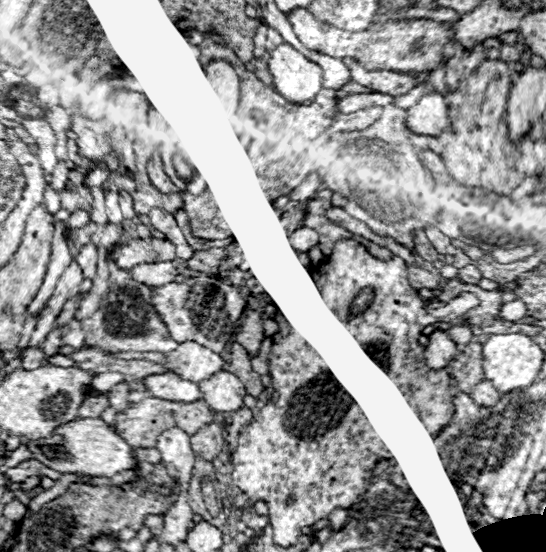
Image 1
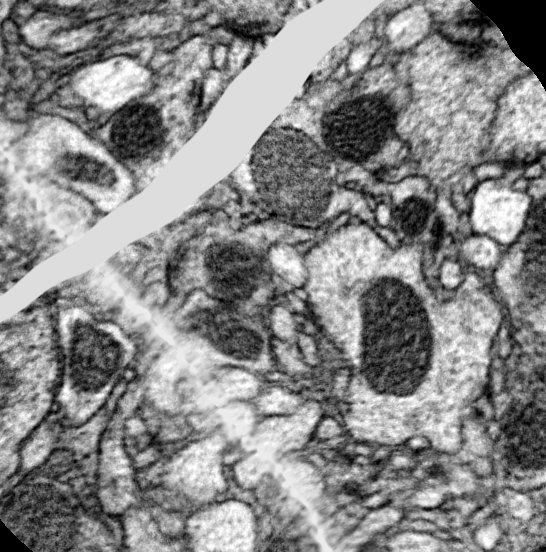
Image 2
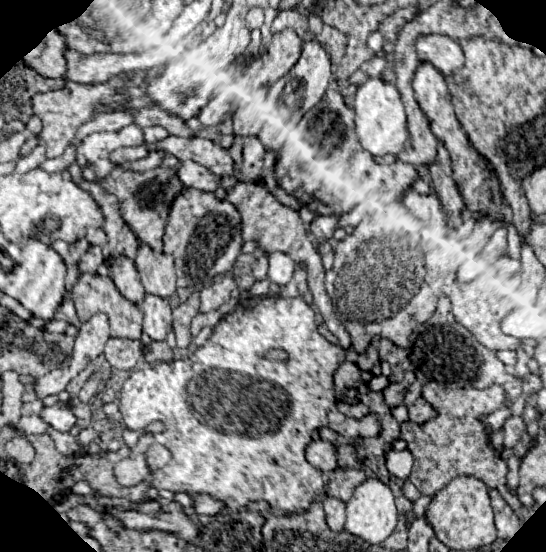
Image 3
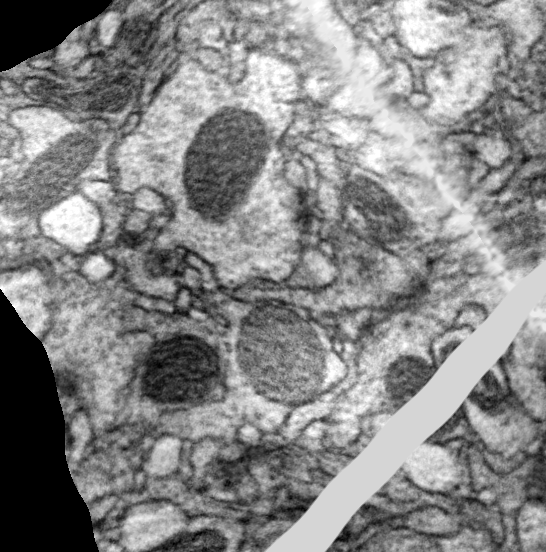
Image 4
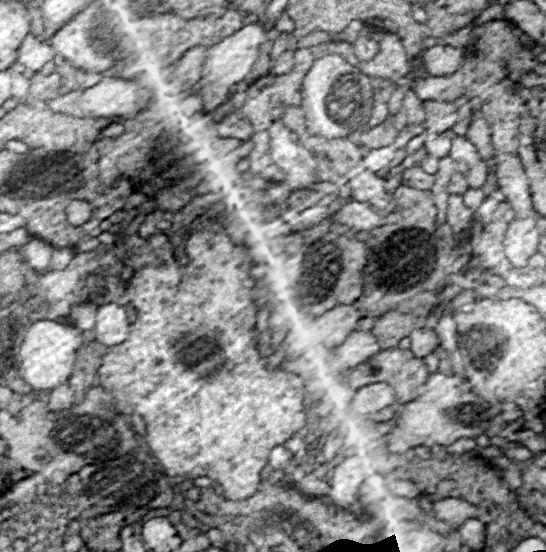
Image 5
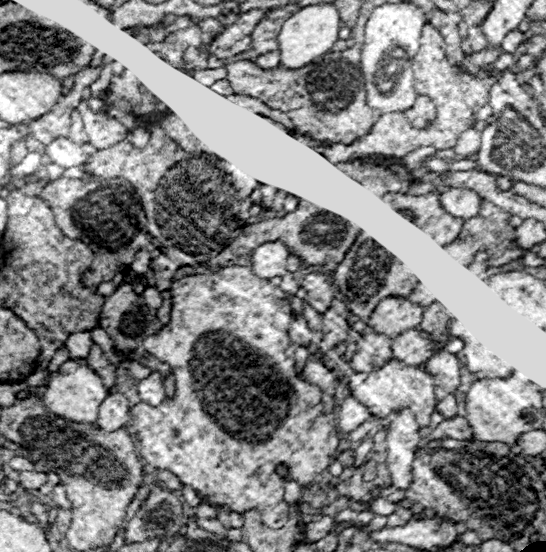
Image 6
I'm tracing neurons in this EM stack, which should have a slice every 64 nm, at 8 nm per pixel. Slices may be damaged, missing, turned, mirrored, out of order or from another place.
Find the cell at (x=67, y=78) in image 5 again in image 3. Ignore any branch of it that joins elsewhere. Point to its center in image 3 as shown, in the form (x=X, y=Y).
(x=496, y=248)

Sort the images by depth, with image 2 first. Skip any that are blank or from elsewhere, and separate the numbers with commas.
2, 6, 4, 3, 1, 5

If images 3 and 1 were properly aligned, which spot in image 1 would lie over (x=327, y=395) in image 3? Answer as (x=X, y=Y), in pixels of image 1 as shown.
(x=413, y=303)

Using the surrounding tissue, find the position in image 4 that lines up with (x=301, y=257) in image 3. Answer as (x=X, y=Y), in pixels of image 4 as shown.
(x=329, y=292)

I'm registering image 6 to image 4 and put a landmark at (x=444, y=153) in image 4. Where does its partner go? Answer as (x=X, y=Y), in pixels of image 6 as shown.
(x=486, y=250)

